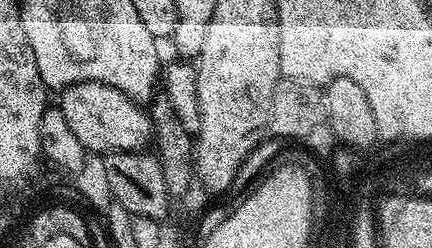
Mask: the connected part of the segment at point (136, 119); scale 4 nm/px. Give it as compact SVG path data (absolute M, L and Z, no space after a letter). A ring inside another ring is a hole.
M85 80L61 89L60 107L68 126L86 147L87 153L132 152L147 147L152 136L152 125L147 109L128 94L95 80Z

